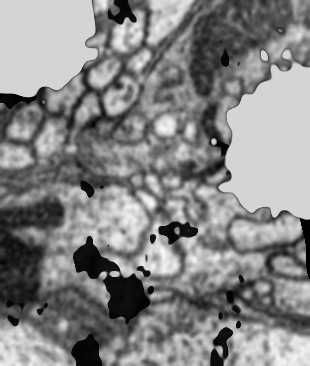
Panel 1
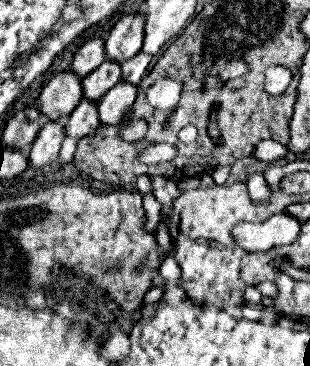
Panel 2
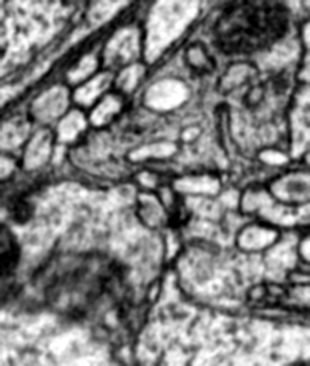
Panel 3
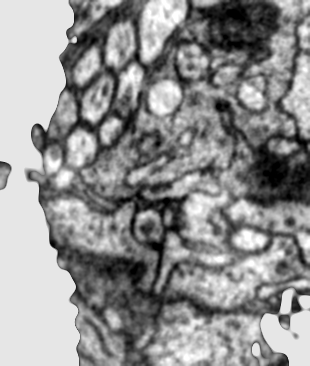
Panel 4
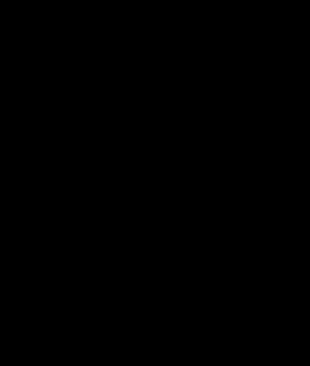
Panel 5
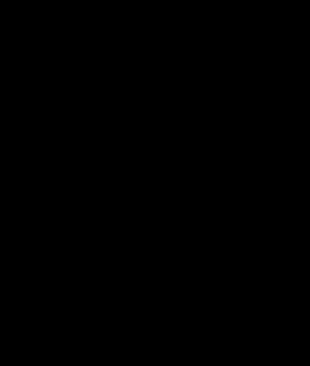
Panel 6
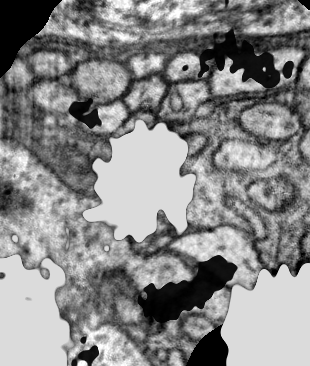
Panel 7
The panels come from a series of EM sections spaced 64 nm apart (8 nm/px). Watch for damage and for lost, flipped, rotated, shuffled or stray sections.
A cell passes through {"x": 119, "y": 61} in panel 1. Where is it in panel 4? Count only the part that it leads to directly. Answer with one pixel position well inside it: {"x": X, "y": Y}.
{"x": 93, "y": 106}

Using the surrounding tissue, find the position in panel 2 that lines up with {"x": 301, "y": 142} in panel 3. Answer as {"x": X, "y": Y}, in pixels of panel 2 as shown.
{"x": 300, "y": 137}

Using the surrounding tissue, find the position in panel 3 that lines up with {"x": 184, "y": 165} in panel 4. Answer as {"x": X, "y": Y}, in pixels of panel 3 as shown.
{"x": 186, "y": 163}

